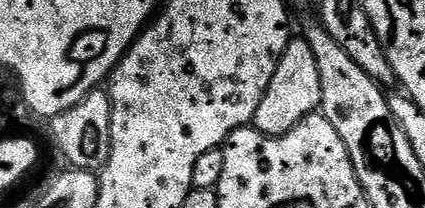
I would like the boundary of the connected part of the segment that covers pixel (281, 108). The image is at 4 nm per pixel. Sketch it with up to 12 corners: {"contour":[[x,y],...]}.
{"contour":[[290,39],[252,127],[282,136],[320,107],[315,54]]}

